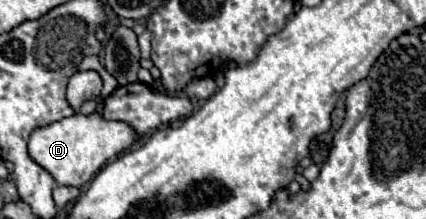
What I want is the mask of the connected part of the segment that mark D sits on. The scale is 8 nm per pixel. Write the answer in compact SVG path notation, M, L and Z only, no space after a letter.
M77 113L67 119L55 121L47 127L35 129L29 139L29 155L53 175L57 185L81 187L89 183L109 159L131 149L137 139L139 135L125 121L107 121L97 113Z

